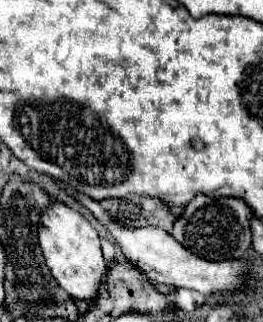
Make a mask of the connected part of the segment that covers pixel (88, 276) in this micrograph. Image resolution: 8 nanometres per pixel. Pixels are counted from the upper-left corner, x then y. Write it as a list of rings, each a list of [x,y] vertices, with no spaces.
[[[50,202],[48,210],[42,214],[40,220],[40,246],[44,250],[46,264],[54,276],[54,280],[74,298],[80,302],[94,302],[98,288],[104,284],[108,274],[108,264],[104,262],[100,236],[90,226],[90,222],[76,210],[68,208],[62,202]]]

